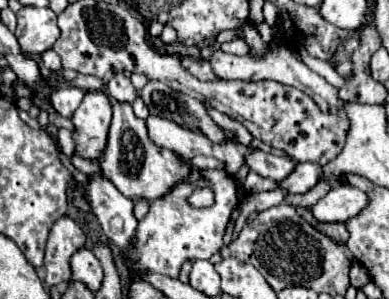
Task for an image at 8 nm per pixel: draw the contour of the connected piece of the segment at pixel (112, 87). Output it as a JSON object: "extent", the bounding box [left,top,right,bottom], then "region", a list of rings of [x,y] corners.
{"extent":[107,74,137,102],"region":[[[115,74],[107,84],[107,94],[119,102],[133,102],[137,98],[137,90],[123,74]]]}

